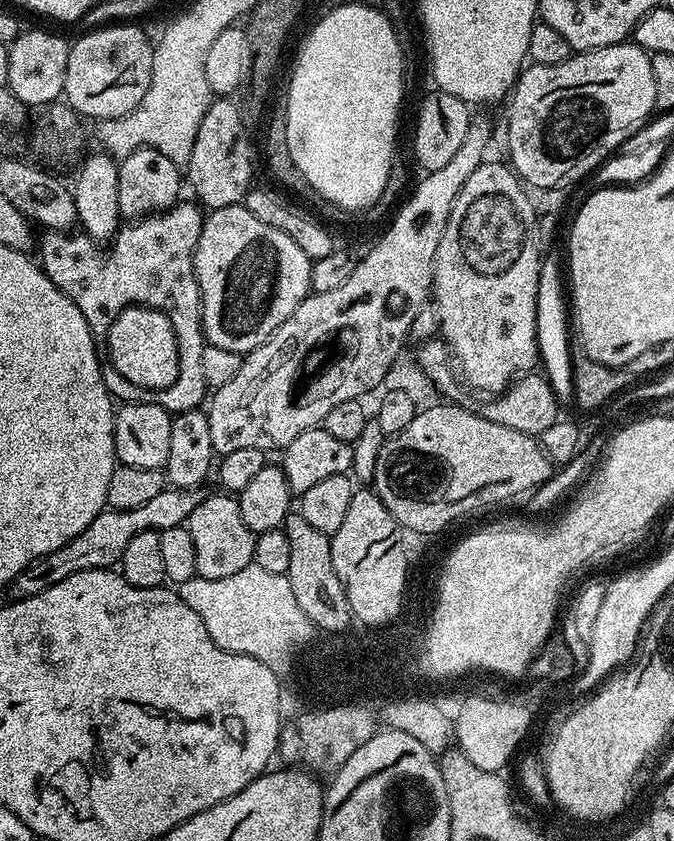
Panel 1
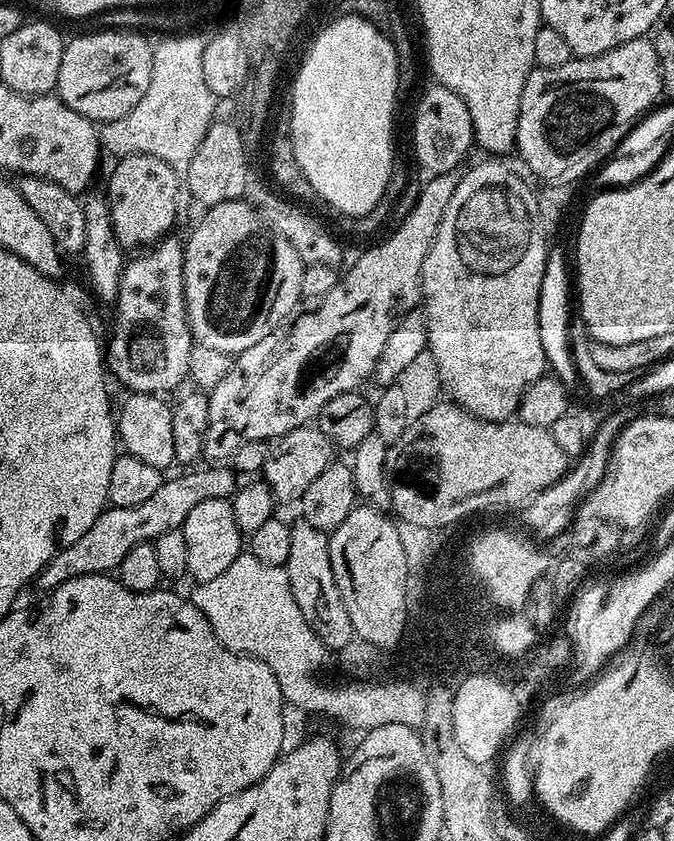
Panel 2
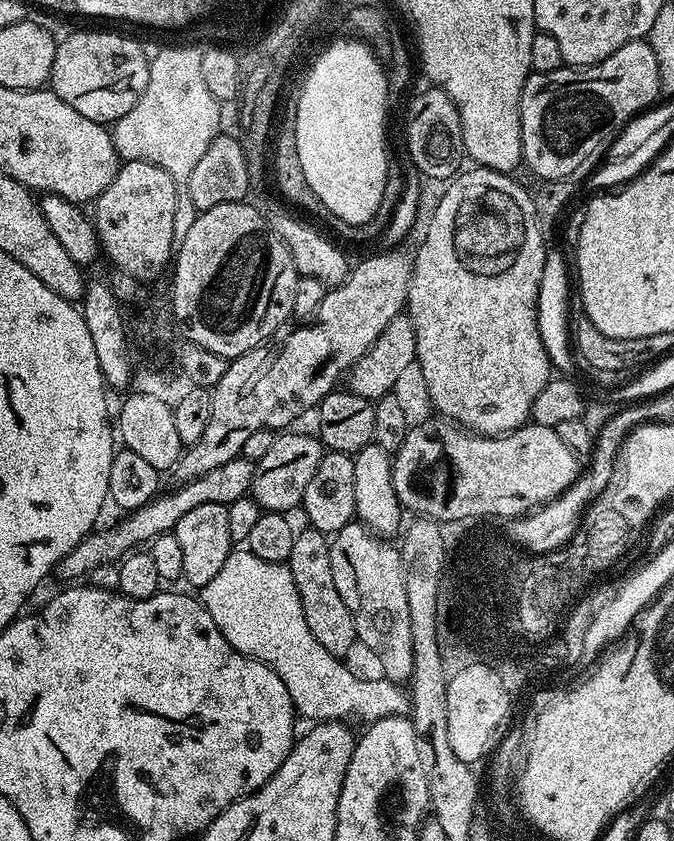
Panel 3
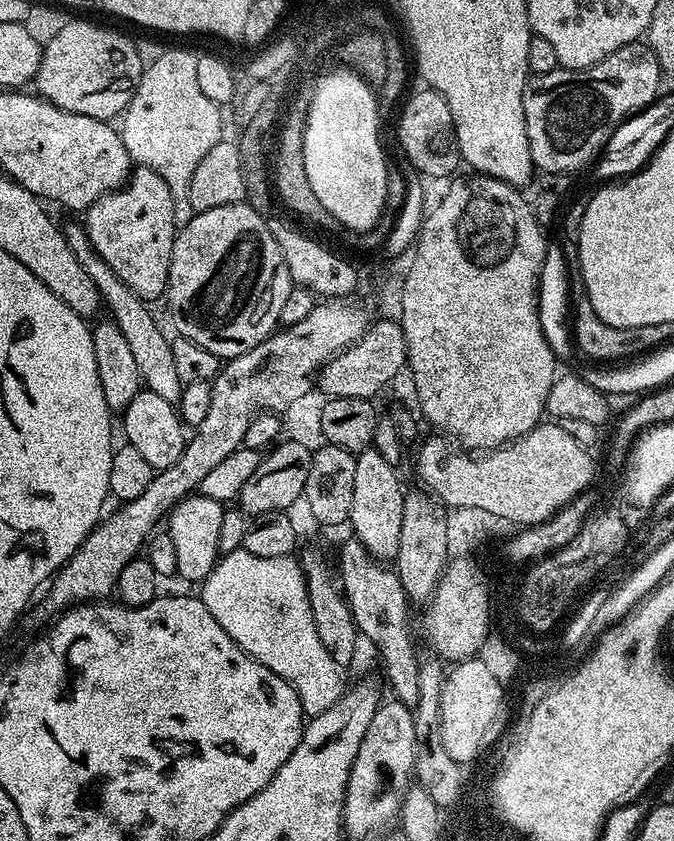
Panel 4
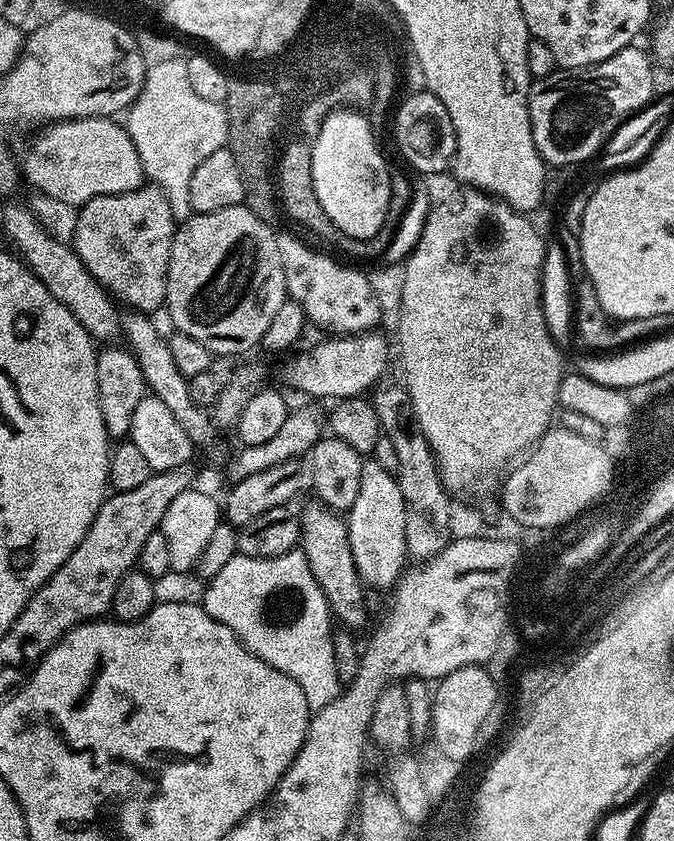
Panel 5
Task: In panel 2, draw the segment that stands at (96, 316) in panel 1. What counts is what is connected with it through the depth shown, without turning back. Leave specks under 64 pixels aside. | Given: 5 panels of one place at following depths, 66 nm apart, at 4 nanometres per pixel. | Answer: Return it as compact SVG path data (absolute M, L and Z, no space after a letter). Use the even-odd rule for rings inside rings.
M169 234L164 239L151 245L147 250L141 251L139 254L127 261L124 266L124 273L120 279L120 293L114 305L112 320L110 320L110 330L118 330L120 334L110 334L106 340L106 368L113 377L122 376L124 378L123 387L129 393L134 392L150 392L153 394L169 394L180 383L188 380L188 367L190 366L190 352L194 343L192 339L192 331L188 325L188 315L186 314L186 306L184 305L184 240L176 237L176 234ZM138 322L152 322L160 328L162 338L164 338L164 348L166 348L166 358L168 362L164 362L164 370L160 372L152 372L150 376L144 376L138 372L132 372L128 368L128 330L122 330L122 326L134 326Z

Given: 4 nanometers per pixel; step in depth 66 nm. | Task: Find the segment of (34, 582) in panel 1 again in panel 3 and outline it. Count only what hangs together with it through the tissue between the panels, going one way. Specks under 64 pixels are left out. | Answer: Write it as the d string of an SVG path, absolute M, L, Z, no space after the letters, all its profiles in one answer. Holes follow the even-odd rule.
M237 458L230 462L222 462L215 470L209 470L193 480L185 480L173 492L165 491L163 494L157 494L153 500L146 506L135 508L132 512L121 515L121 520L117 524L112 524L109 528L103 526L97 527L88 533L62 562L56 564L54 573L55 579L68 580L64 582L76 582L87 572L96 572L99 568L104 568L107 564L115 565L124 559L129 552L147 545L156 536L162 535L163 532L171 532L176 527L178 518L182 514L194 510L194 506L203 504L222 504L229 505L238 498L242 498L252 487L252 470L254 464L251 460Z

